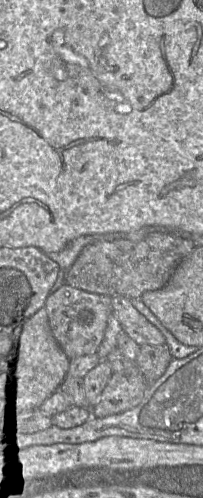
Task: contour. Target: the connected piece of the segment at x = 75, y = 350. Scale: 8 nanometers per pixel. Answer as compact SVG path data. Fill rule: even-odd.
M63 284L51 292L43 308L48 313L55 340L69 359L97 353L104 338L108 317L112 313L110 296L88 293Z

